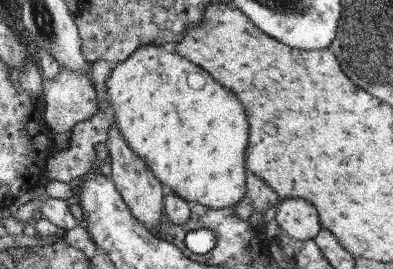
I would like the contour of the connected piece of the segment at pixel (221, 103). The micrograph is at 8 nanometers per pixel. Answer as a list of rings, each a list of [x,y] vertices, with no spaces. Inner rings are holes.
[[[147,44],[137,48],[124,62],[118,63],[111,72],[111,76],[106,81],[105,86],[108,88],[108,102],[113,109],[110,115],[114,118],[114,122],[120,129],[121,135],[125,138],[128,146],[142,160],[145,160],[150,170],[163,184],[165,191],[172,191],[190,204],[200,203],[202,206],[211,209],[231,207],[232,205],[237,205],[244,198],[247,191],[246,179],[248,173],[248,170],[245,168],[246,146],[248,146],[248,120],[246,120],[244,108],[240,106],[240,100],[236,100],[236,96],[232,92],[228,92],[228,88],[222,88],[222,84],[218,84],[212,76],[208,76],[208,72],[204,72],[201,66],[180,56],[170,46]]]

